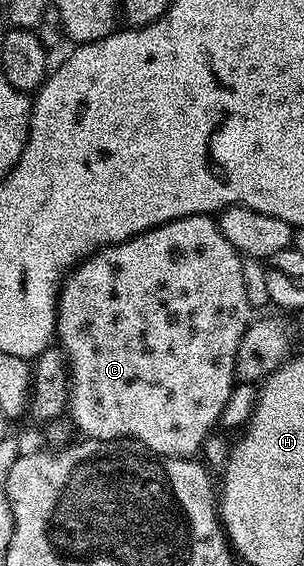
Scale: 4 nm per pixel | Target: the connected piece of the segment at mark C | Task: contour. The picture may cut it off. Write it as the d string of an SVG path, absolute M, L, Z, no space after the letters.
M186 215L182 219L174 219L159 227L145 231L143 235L134 235L122 243L114 243L103 247L83 259L73 271L58 293L58 325L56 339L66 353L66 362L70 364L70 402L68 415L88 439L105 439L107 441L130 441L135 439L143 443L147 452L155 455L167 455L173 459L189 459L197 456L210 426L221 417L230 403L230 394L236 384L236 349L240 349L240 341L244 337L246 327L252 322L252 308L248 301L248 293L244 293L243 256L224 237L218 227L217 218L210 215Z

